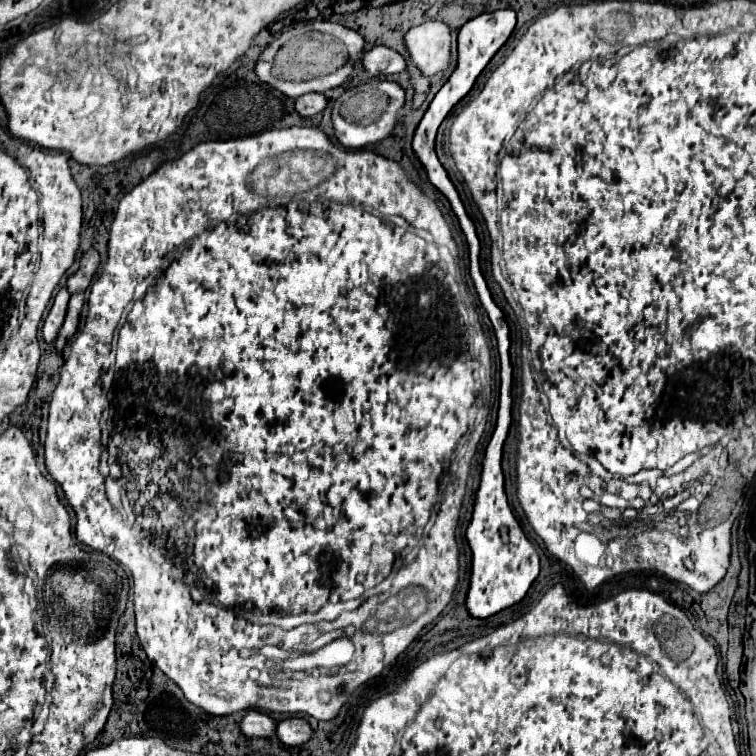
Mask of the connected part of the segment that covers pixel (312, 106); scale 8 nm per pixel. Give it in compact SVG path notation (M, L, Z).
M310 92L310 94L304 94L296 100L296 110L300 112L300 116L304 118L310 118L318 112L322 112L324 108L328 106L328 98L324 94L318 94L318 92Z

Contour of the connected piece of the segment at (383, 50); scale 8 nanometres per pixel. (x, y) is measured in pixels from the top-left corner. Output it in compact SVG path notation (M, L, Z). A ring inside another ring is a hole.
M374 46L362 56L362 66L372 74L372 76L386 76L386 74L396 74L406 70L406 60L392 48L388 46Z

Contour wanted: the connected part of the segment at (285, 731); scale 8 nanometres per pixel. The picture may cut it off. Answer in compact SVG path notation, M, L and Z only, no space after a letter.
M286 718L278 722L276 736L288 746L302 746L314 736L314 730L304 718Z

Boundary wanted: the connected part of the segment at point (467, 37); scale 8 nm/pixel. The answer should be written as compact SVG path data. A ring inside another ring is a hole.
M496 10L496 12L484 12L480 16L476 16L474 20L466 22L462 28L460 28L460 34L458 34L458 66L456 70L452 72L452 76L448 78L448 82L438 90L438 94L434 96L434 100L430 102L424 118L420 120L418 128L416 128L416 134L414 134L414 152L418 154L422 166L426 168L428 172L428 180L450 200L452 204L452 210L454 214L458 216L460 220L460 228L474 228L474 230L468 230L468 232L476 232L476 224L474 220L468 216L462 200L460 200L460 194L456 190L456 186L452 184L446 168L442 168L442 162L438 160L436 156L436 132L438 132L438 126L442 124L444 116L448 116L448 112L472 90L476 78L480 76L480 72L486 68L486 64L490 62L490 58L500 50L500 46L508 40L508 36L512 34L516 26L516 12L514 10Z

